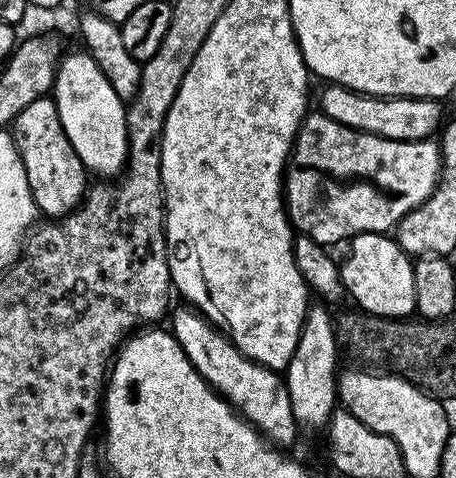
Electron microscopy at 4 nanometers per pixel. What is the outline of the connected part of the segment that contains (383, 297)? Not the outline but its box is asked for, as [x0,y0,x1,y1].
[341,234,415,318]

